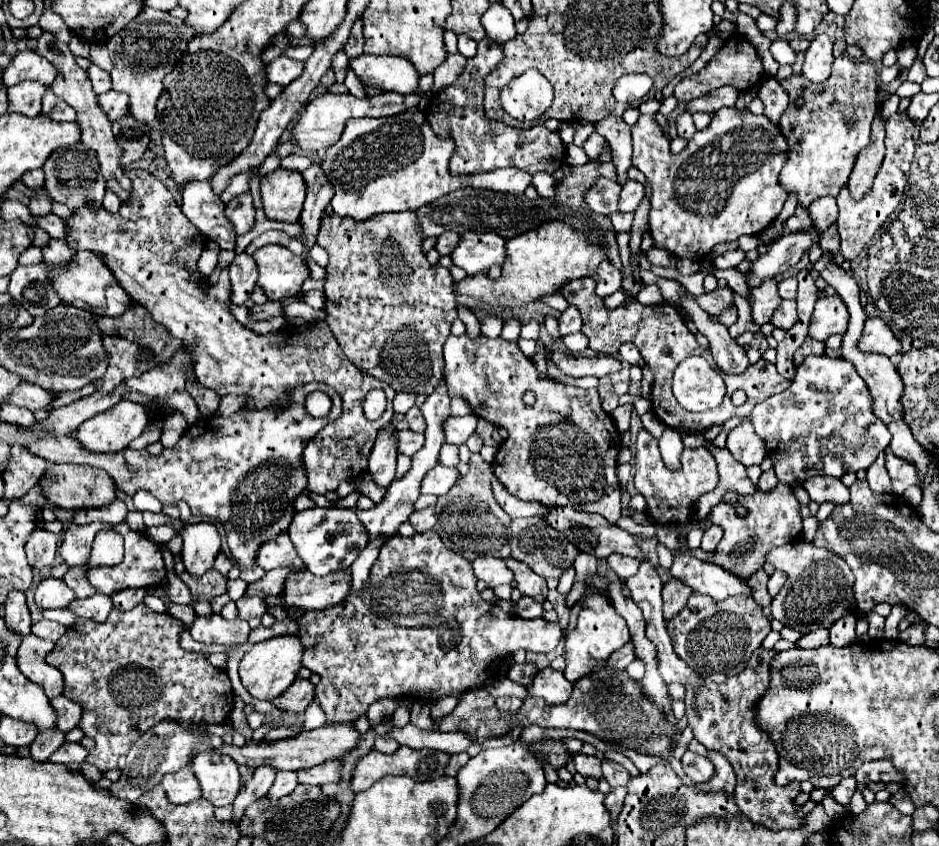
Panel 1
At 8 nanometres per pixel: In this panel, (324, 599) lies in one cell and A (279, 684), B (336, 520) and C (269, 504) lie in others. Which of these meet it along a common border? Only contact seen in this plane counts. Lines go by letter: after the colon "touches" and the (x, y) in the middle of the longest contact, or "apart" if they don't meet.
A: apart
B: touches (327, 574)
C: apart

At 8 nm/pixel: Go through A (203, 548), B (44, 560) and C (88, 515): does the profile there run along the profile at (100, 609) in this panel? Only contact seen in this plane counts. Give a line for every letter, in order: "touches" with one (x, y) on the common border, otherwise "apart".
A: apart
B: apart
C: apart

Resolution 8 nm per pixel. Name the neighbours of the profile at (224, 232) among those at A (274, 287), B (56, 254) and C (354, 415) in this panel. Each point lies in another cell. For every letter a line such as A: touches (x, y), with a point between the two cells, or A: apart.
A: apart
B: apart
C: touches (191, 222)

